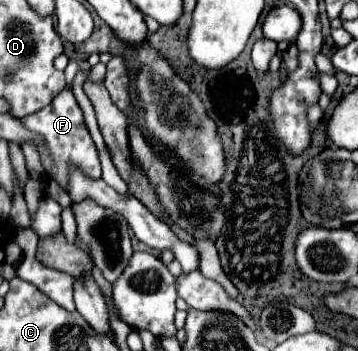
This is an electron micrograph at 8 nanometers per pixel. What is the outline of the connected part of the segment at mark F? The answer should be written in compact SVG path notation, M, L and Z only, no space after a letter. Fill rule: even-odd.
M65 88L63 92L59 92L49 106L39 110L37 114L27 116L23 122L29 130L33 130L45 138L45 146L39 148L41 162L45 166L45 172L51 172L63 188L67 186L71 164L79 166L85 174L89 174L89 178L101 178L101 164L99 164L95 144L89 136L89 130L83 120L83 112L81 112L71 88Z

